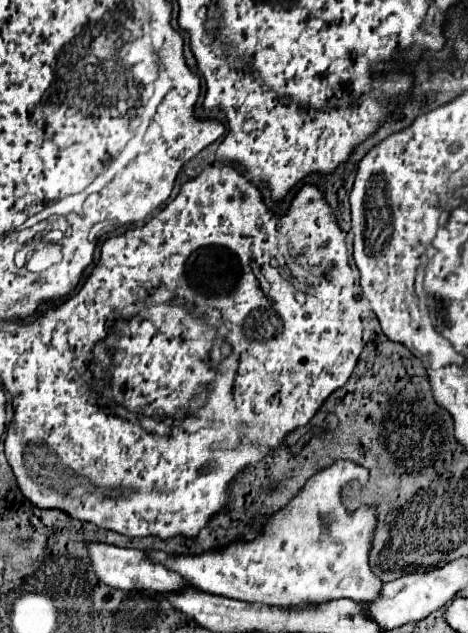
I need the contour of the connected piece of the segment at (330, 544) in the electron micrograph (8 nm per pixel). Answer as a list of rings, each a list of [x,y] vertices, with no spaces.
[[[334,462],[330,468],[318,472],[310,478],[310,482],[304,486],[304,490],[290,500],[290,508],[286,506],[284,512],[278,516],[272,516],[270,522],[262,528],[260,538],[254,542],[234,542],[226,546],[222,552],[204,552],[198,556],[168,556],[164,552],[146,552],[154,562],[164,564],[166,568],[172,568],[182,574],[184,580],[188,580],[194,588],[218,594],[234,600],[244,602],[262,602],[262,604],[276,604],[276,606],[298,606],[298,604],[318,604],[318,602],[330,602],[338,598],[350,598],[354,602],[366,602],[378,596],[382,582],[372,574],[368,566],[368,552],[370,552],[370,538],[376,528],[376,510],[374,506],[360,506],[356,514],[350,514],[342,502],[340,502],[340,490],[346,482],[366,482],[368,470],[354,462]]]

